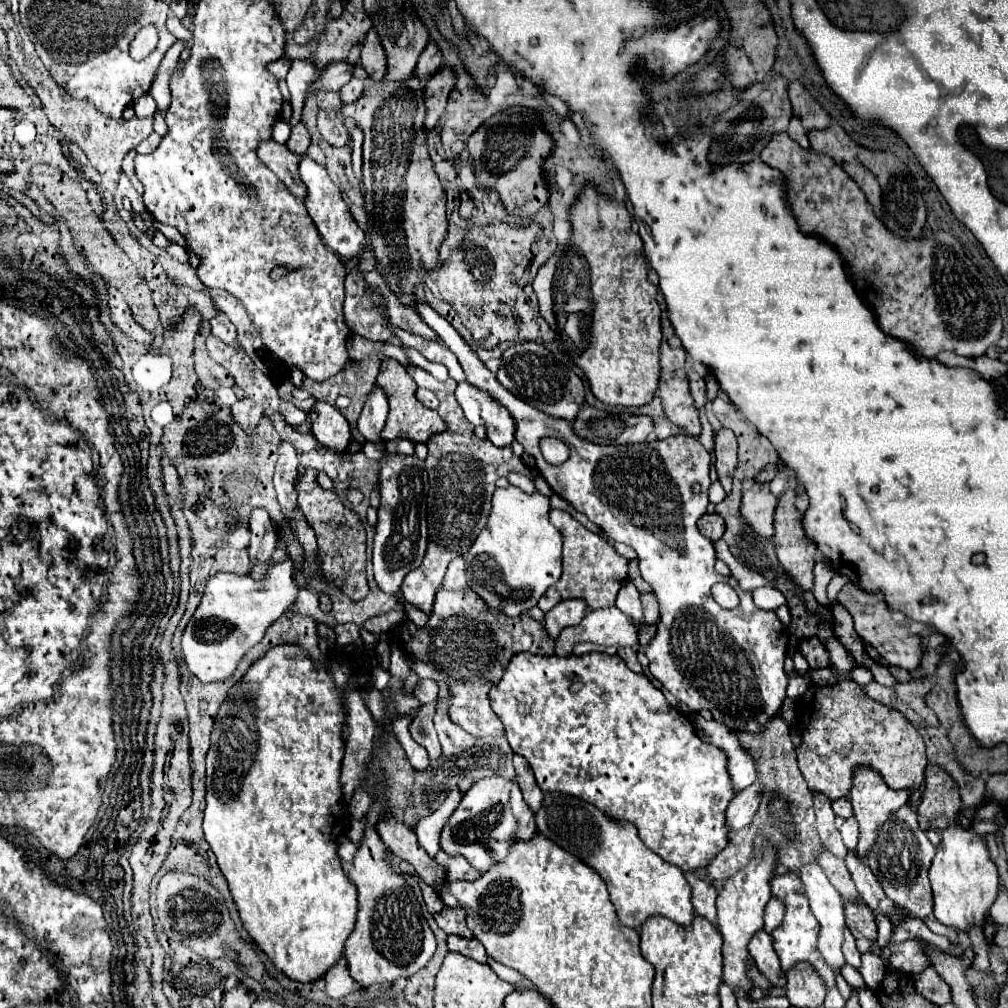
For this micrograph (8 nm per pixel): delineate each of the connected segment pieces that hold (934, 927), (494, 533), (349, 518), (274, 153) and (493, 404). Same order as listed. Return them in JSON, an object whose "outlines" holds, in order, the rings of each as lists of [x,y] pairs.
{"outlines":[[[[906,804],[906,806],[898,808],[888,818],[888,822],[878,830],[878,838],[866,860],[868,860],[868,866],[872,868],[872,872],[876,874],[876,878],[880,878],[880,884],[882,884],[886,896],[896,906],[910,910],[910,914],[916,918],[922,918],[934,934],[940,934],[940,936],[948,938],[952,946],[958,946],[960,932],[954,930],[952,926],[940,924],[932,912],[934,900],[932,900],[932,890],[930,890],[930,882],[928,882],[928,870],[930,870],[930,862],[932,862],[934,854],[936,854],[934,844],[926,838],[926,834],[918,826],[916,806]]],[[[518,486],[496,488],[492,512],[466,554],[468,586],[492,608],[520,616],[534,608],[540,596],[562,576],[562,534],[550,522],[550,498],[526,494]]],[[[306,470],[296,482],[298,506],[304,512],[308,524],[314,528],[318,538],[318,556],[322,560],[322,570],[328,580],[334,580],[350,598],[364,598],[368,594],[366,582],[366,530],[356,512],[346,508],[334,492],[322,490],[316,482],[318,472]]],[[[262,142],[260,144],[260,160],[280,178],[286,182],[286,186],[292,190],[292,194],[296,194],[300,200],[304,200],[308,196],[308,190],[298,174],[298,164],[300,164],[300,156],[290,152],[286,146],[272,142]]],[[[460,382],[456,386],[458,404],[462,404],[464,416],[472,424],[480,424],[488,432],[488,440],[494,446],[510,446],[514,442],[516,422],[510,412],[498,404],[488,392],[472,386],[470,382]]]]}

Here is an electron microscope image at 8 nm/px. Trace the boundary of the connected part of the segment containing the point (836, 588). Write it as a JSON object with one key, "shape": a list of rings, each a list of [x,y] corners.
{"shape":[[[837,573],[834,574],[833,579],[831,579],[827,586],[827,595],[831,603],[836,600],[837,594],[848,582],[847,577]]]}

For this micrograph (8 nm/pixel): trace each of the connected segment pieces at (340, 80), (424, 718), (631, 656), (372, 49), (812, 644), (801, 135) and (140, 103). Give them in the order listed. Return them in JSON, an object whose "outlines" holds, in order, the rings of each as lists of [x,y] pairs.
{"outlines":[[[[332,62],[332,66],[326,68],[326,74],[320,76],[312,86],[314,90],[340,90],[344,84],[348,84],[354,76],[354,64],[350,62]]],[[[434,704],[422,706],[422,710],[412,716],[410,736],[412,736],[420,746],[424,746],[424,748],[428,750],[428,756],[434,760],[434,758],[440,758],[440,756],[442,756],[442,746],[440,746],[440,742],[438,742],[436,730],[434,730],[432,716],[434,716]]],[[[619,648],[617,654],[624,660],[628,668],[635,673],[642,672],[642,666],[639,663],[636,653],[632,648]]],[[[374,28],[368,32],[366,42],[362,46],[360,64],[372,76],[372,80],[382,80],[386,76],[386,54],[384,54],[384,48]]],[[[806,638],[798,642],[798,652],[808,660],[810,670],[826,668],[828,666],[828,654],[818,638]]],[[[794,116],[792,120],[790,120],[790,128],[788,128],[788,134],[790,134],[790,138],[794,140],[794,142],[798,142],[802,148],[810,148],[810,142],[808,142],[808,136],[806,136],[806,132],[804,132],[804,128],[800,126],[800,120]]],[[[144,94],[134,102],[134,110],[136,110],[136,116],[152,116],[158,110],[158,106],[150,94]]]]}

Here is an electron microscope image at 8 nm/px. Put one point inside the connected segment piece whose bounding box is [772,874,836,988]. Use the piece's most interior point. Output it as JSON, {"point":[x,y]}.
{"point":[795,939]}

